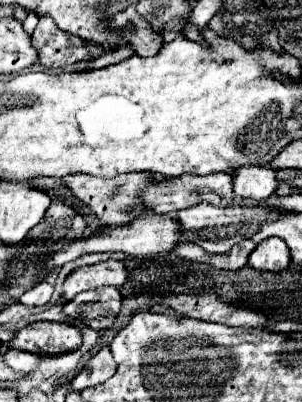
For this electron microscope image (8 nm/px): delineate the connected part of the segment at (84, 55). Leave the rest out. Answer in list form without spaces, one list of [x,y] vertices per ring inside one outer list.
[[[40,17],[40,23],[32,35],[32,45],[38,51],[40,65],[52,69],[66,67],[76,61],[86,61],[90,57],[84,39],[60,31],[48,17]]]

